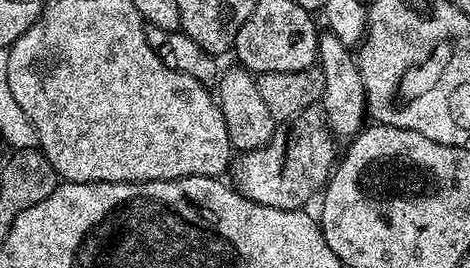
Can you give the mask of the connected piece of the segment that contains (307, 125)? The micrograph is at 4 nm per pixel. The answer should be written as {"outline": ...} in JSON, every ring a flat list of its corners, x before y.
{"outline":[[310,105,305,111,287,121,276,124,269,143,256,149,240,152,233,161,233,184,243,196,265,207,303,209,331,180,337,164,336,138,327,125,327,116,319,105]]}

